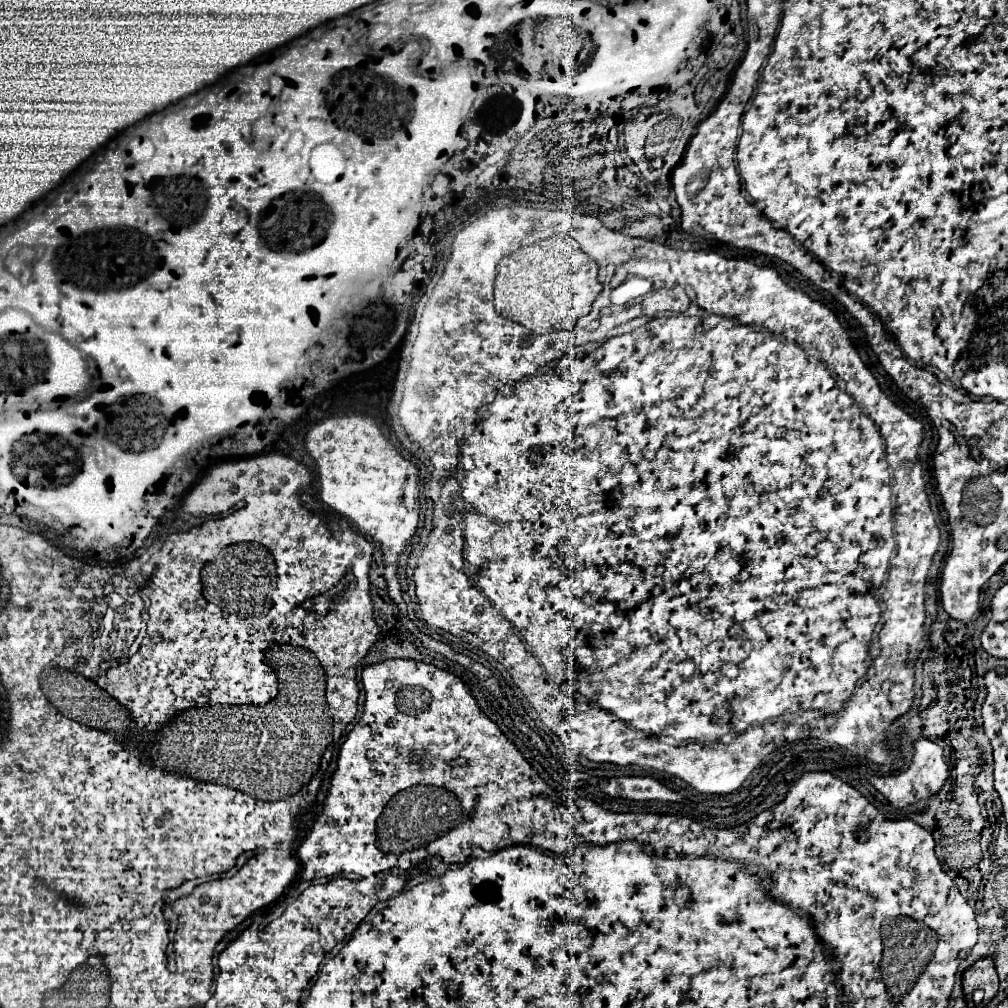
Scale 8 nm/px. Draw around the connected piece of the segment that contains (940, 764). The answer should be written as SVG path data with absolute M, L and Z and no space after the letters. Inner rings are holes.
M918 738L912 746L914 746L914 754L912 754L912 762L910 762L908 770L894 774L894 776L874 777L870 782L878 792L882 792L886 796L886 800L894 808L904 808L908 804L914 804L918 800L932 796L934 792L940 790L940 786L948 778L948 764L944 760L942 748L936 742L932 742L928 738Z

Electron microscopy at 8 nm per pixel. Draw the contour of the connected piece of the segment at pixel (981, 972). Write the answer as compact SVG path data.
M990 956L976 960L968 970L962 974L962 988L966 1000L972 998L974 990L984 990L984 1004L992 1000L992 996L998 992L998 976L994 970L994 960Z

